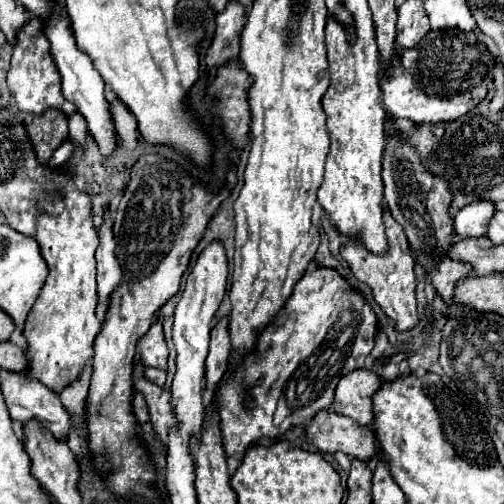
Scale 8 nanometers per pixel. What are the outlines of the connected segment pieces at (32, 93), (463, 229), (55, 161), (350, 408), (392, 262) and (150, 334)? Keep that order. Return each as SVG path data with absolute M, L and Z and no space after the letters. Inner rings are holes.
M34 18L28 20L28 24L18 32L18 44L14 46L12 64L8 70L8 90L12 94L12 102L18 110L28 110L30 114L42 114L50 108L58 108L66 116L76 112L74 104L70 104L62 92L60 92L60 76L54 68L54 60L50 56L50 42L46 40L42 32L42 20Z
M486 200L468 204L466 208L462 208L456 216L454 216L454 232L460 240L466 238L478 238L478 236L486 236L488 230L488 222L494 214L494 206Z
M64 140L64 142L58 146L58 150L52 154L48 166L62 166L70 156L72 156L72 144L70 144L68 140Z
M354 370L338 382L332 410L356 420L362 426L372 424L372 400L370 396L380 388L380 378L372 370Z
M388 210L384 212L384 226L386 226L386 238L390 242L390 252L386 256L374 256L372 252L366 252L362 248L362 244L358 244L358 238L346 240L340 246L340 256L348 262L354 276L372 288L374 300L380 304L380 308L386 312L386 316L394 322L396 330L410 330L418 324L416 294L414 294L416 280L414 280L414 270L412 270L414 260L408 254L408 240L406 240L402 226L398 226L398 222L392 220Z
M154 322L150 330L140 338L138 342L138 360L142 366L152 366L166 370L166 360L168 360L168 348L166 340L162 334L162 324Z

